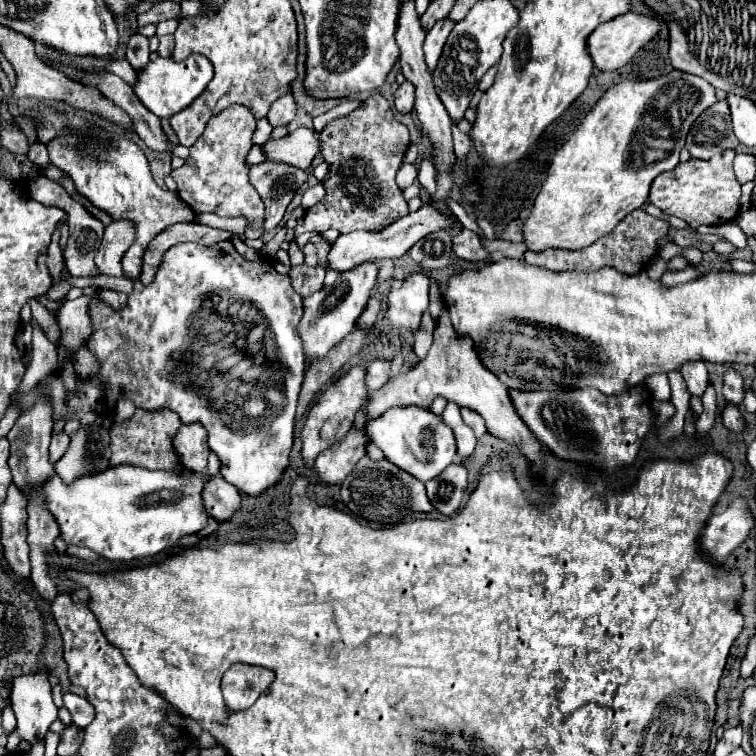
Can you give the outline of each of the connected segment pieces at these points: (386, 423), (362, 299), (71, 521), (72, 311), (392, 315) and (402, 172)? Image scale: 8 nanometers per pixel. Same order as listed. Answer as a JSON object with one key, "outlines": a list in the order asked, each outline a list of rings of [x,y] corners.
{"outlines":[[[[390,408],[390,412],[384,412],[382,416],[378,416],[378,420],[370,420],[370,424],[366,424],[366,434],[384,452],[386,460],[390,460],[392,464],[396,464],[398,468],[416,476],[422,482],[442,474],[452,464],[452,458],[456,454],[454,432],[450,432],[442,418],[428,408]]],[[[368,260],[348,272],[342,272],[334,286],[324,286],[314,296],[304,298],[304,316],[300,322],[300,334],[304,340],[306,362],[326,356],[330,348],[334,348],[338,342],[344,340],[346,334],[354,330],[360,314],[366,308],[370,292],[376,286],[376,278],[378,278],[378,264],[374,260]]],[[[112,466],[96,476],[82,476],[74,480],[74,484],[62,484],[58,474],[50,476],[40,486],[32,486],[30,490],[36,494],[44,494],[48,510],[54,514],[60,526],[60,538],[70,546],[84,546],[100,554],[108,560],[136,560],[146,556],[156,556],[158,552],[176,546],[178,538],[184,534],[196,534],[206,526],[208,514],[202,504],[202,486],[206,478],[200,474],[174,474],[164,470],[146,470],[140,466]]],[[[80,296],[76,300],[66,300],[56,312],[60,326],[60,348],[72,352],[82,346],[92,334],[92,322],[88,318],[90,298]]],[[[414,274],[388,292],[388,322],[398,330],[416,332],[420,318],[428,308],[428,286],[426,274]]],[[[402,164],[400,166],[400,170],[398,170],[398,176],[396,176],[396,182],[398,182],[398,186],[404,190],[406,186],[410,186],[410,184],[414,184],[416,182],[416,176],[418,176],[418,170],[416,170],[416,166],[414,164]]]]}

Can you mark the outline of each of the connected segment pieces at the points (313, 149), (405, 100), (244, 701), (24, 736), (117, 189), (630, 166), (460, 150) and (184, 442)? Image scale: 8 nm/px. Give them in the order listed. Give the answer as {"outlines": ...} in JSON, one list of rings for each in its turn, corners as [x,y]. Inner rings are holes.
{"outlines":[[[[306,126],[290,132],[288,136],[280,140],[270,138],[264,144],[264,152],[268,160],[286,162],[304,170],[310,168],[312,160],[320,154],[320,150],[322,150],[320,132],[316,132],[314,128],[306,128]]],[[[404,80],[400,84],[400,88],[396,90],[394,104],[396,104],[398,112],[412,112],[412,108],[414,108],[414,86],[408,80]]],[[[232,664],[222,678],[222,694],[230,712],[250,708],[274,680],[274,672],[252,664]]],[[[46,668],[34,672],[34,674],[26,674],[26,676],[18,676],[18,680],[14,680],[12,686],[12,708],[16,714],[16,731],[8,735],[6,750],[9,753],[15,753],[20,741],[26,740],[30,744],[34,744],[36,738],[44,738],[50,724],[58,718],[58,708],[52,700],[52,684],[48,678]]],[[[84,126],[76,134],[66,134],[50,144],[46,144],[50,162],[70,174],[80,194],[84,194],[94,206],[108,212],[114,220],[130,218],[136,222],[136,242],[122,258],[122,266],[128,278],[138,278],[142,272],[142,256],[146,246],[154,236],[178,222],[192,222],[194,210],[180,200],[176,192],[162,190],[150,172],[148,158],[144,156],[142,148],[132,142],[130,138],[112,138],[106,130],[96,126]],[[76,140],[76,144],[70,144]]],[[[672,70],[654,80],[622,80],[608,88],[602,100],[588,112],[574,136],[556,152],[548,178],[534,200],[530,218],[524,222],[524,242],[530,250],[542,252],[546,248],[578,250],[590,246],[594,240],[612,232],[612,228],[632,210],[648,202],[648,190],[654,178],[666,170],[674,170],[680,162],[680,150],[694,120],[717,101],[712,84],[698,76]]],[[[452,125],[452,136],[454,152],[460,161],[465,161],[465,157],[471,148],[472,143],[467,134],[464,134],[458,130],[457,125]]],[[[200,422],[186,424],[178,430],[174,438],[176,454],[182,458],[182,466],[186,466],[190,472],[202,472],[208,464],[210,448],[206,444],[208,434]]]]}

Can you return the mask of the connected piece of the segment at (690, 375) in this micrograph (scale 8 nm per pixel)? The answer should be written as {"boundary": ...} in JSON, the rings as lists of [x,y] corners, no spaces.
{"boundary":[[[702,362],[698,364],[684,364],[680,368],[686,384],[688,384],[688,390],[690,394],[694,396],[702,396],[704,394],[704,388],[708,384],[708,372],[706,372],[706,366]]]}

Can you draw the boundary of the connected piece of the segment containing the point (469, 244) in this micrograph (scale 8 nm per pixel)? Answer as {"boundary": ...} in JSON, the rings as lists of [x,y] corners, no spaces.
{"boundary":[[[466,228],[454,236],[454,254],[462,260],[492,260],[492,256],[482,248],[478,234]]]}

